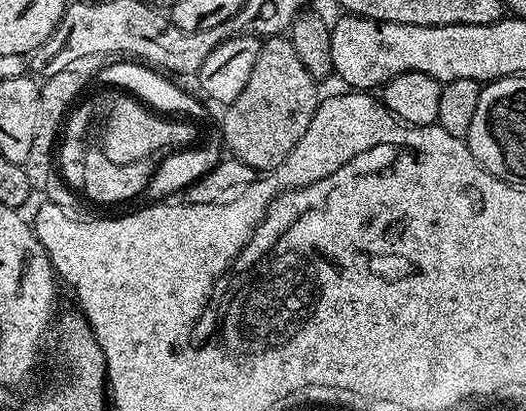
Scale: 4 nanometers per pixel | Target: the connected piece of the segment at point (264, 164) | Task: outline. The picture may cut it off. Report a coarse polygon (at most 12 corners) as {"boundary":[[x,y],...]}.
{"boundary":[[267,38],[221,112],[233,158],[272,171],[308,133],[319,84]]}

